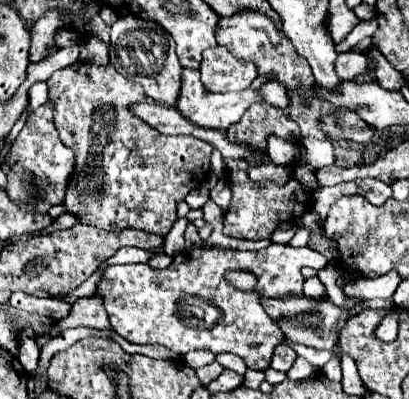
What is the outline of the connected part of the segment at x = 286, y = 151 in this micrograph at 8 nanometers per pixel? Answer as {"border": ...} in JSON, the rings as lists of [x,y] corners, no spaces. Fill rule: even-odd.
{"border":[[[273,135],[267,139],[267,153],[273,159],[273,163],[277,163],[277,165],[293,165],[301,159],[297,145],[291,145]]]}

